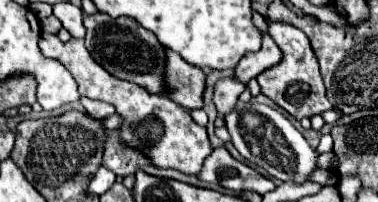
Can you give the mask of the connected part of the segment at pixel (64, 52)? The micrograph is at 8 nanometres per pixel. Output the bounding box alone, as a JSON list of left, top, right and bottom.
[38,34,212,174]

